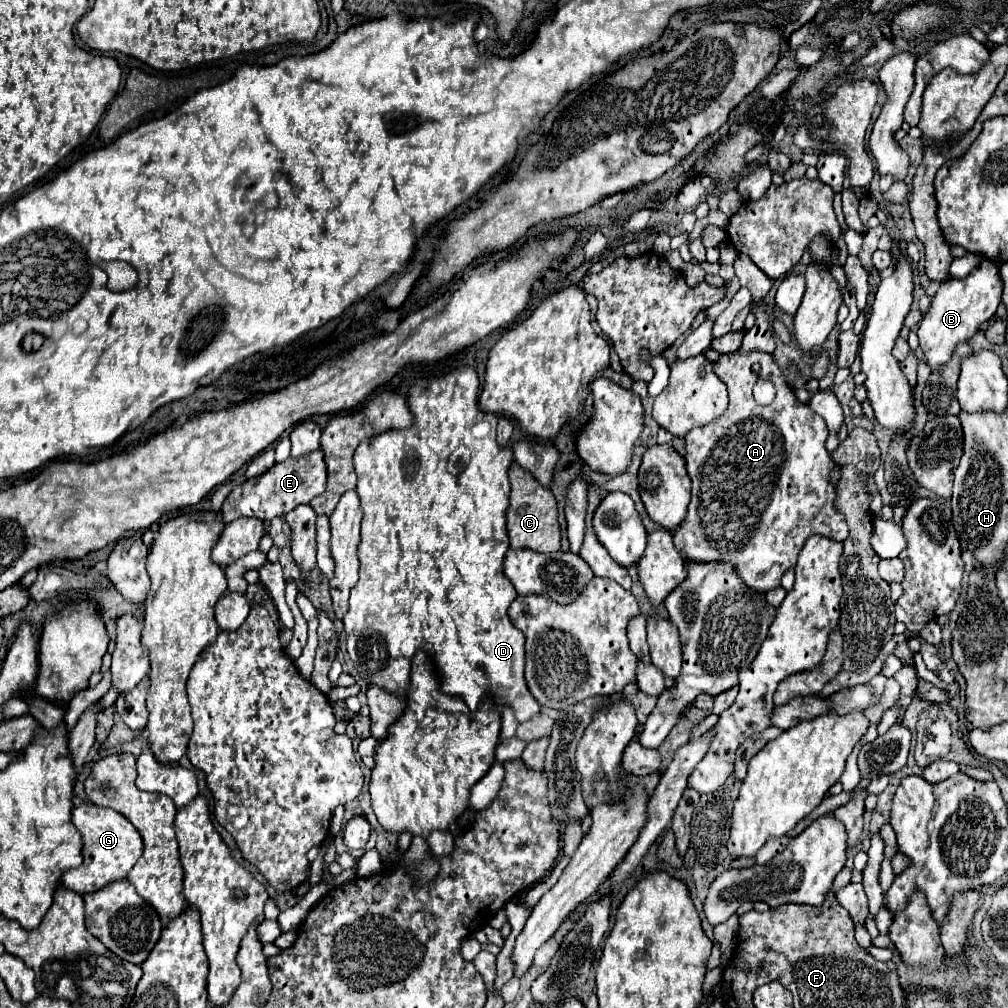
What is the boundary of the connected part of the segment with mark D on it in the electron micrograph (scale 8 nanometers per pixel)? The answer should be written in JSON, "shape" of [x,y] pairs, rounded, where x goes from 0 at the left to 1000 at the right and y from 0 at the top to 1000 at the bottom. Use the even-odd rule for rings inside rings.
{"shape":[[[456,363],[446,367],[440,373],[433,373],[431,377],[427,375],[416,376],[409,381],[405,389],[405,405],[411,413],[411,419],[403,427],[383,427],[367,437],[361,437],[355,440],[351,448],[351,462],[353,462],[353,472],[355,472],[355,492],[359,496],[359,538],[357,538],[357,575],[353,583],[347,589],[347,605],[341,611],[341,625],[343,625],[343,639],[345,639],[345,649],[351,657],[351,663],[357,673],[361,673],[365,679],[375,679],[391,688],[401,690],[405,685],[405,671],[407,671],[407,655],[413,649],[413,645],[421,645],[427,649],[429,657],[435,663],[437,675],[438,675],[438,687],[456,690],[466,704],[472,704],[472,698],[480,688],[486,688],[492,692],[492,696],[504,698],[510,704],[510,710],[514,716],[524,714],[526,710],[536,706],[536,698],[530,694],[530,690],[522,683],[520,675],[520,629],[506,617],[502,605],[506,597],[512,593],[512,585],[508,577],[500,571],[498,560],[500,560],[500,550],[506,544],[504,530],[502,530],[502,506],[504,506],[504,492],[506,492],[506,478],[504,478],[504,464],[510,456],[508,446],[502,442],[494,442],[492,438],[492,424],[494,413],[485,409],[478,409],[474,405],[474,373],[468,363]],[[417,381],[425,381],[421,387],[417,387]]]}

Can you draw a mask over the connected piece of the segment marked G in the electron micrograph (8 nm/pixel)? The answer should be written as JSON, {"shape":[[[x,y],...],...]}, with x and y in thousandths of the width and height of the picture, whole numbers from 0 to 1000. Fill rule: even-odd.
{"shape":[[[79,798],[71,804],[71,815],[81,827],[83,855],[73,863],[63,865],[62,877],[81,889],[87,885],[95,885],[113,873],[125,871],[129,861],[141,849],[143,843],[141,829],[137,827],[137,823],[131,819],[129,813],[125,813],[119,806],[111,802],[101,802],[95,798]]]}

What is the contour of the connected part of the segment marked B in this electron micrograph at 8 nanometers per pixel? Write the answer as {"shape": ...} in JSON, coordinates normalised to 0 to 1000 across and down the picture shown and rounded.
{"shape":[[[986,262],[968,264],[954,278],[952,276],[937,278],[911,323],[913,347],[917,349],[917,357],[921,359],[921,363],[929,367],[933,361],[940,359],[942,351],[946,349],[946,343],[950,339],[958,339],[960,335],[964,335],[970,329],[970,325],[988,312],[992,298],[994,298],[994,278]]]}

